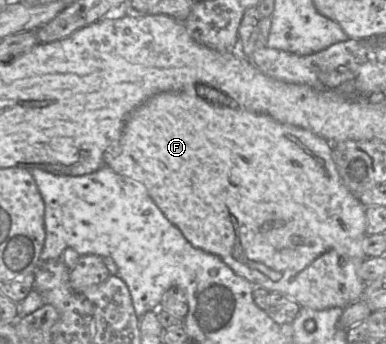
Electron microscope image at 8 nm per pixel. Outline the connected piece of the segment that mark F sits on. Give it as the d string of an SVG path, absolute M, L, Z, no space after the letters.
M166 91L152 96L131 113L120 138L105 150L103 160L104 165L115 172L142 183L165 217L182 232L193 247L216 255L254 287L283 293L301 307L323 310L331 307L345 308L360 300L366 286L358 276L358 268L366 259L363 250L363 242L367 235L366 207L343 184L332 151L332 144L324 138L303 128L280 123L266 114L218 106L195 94Z

